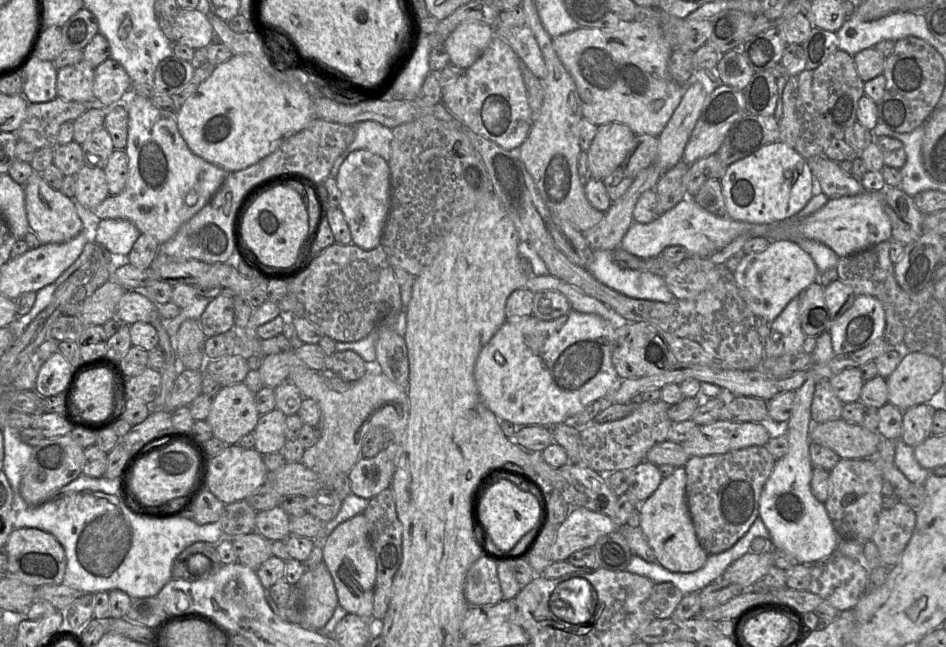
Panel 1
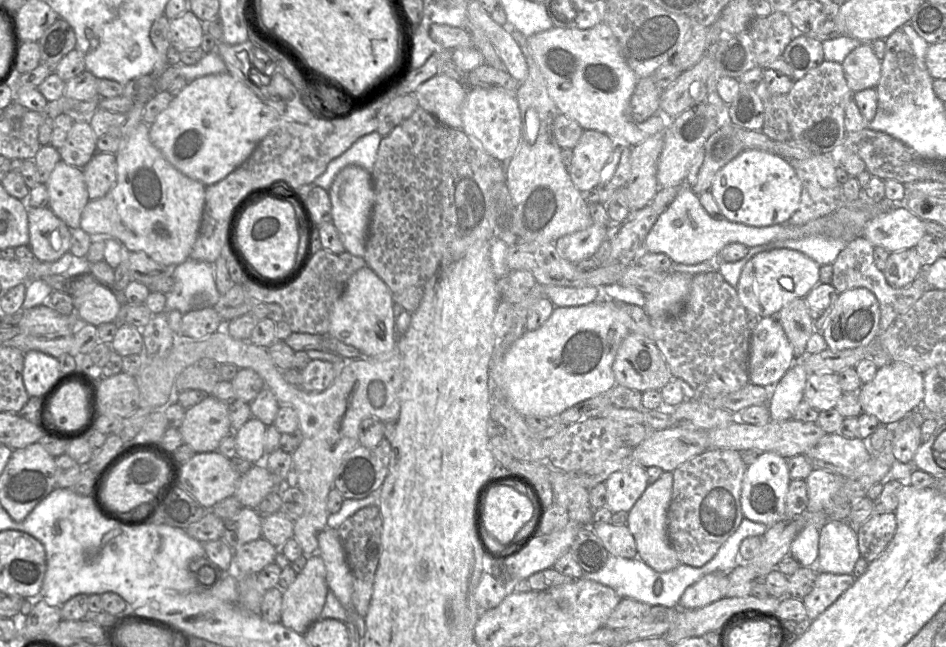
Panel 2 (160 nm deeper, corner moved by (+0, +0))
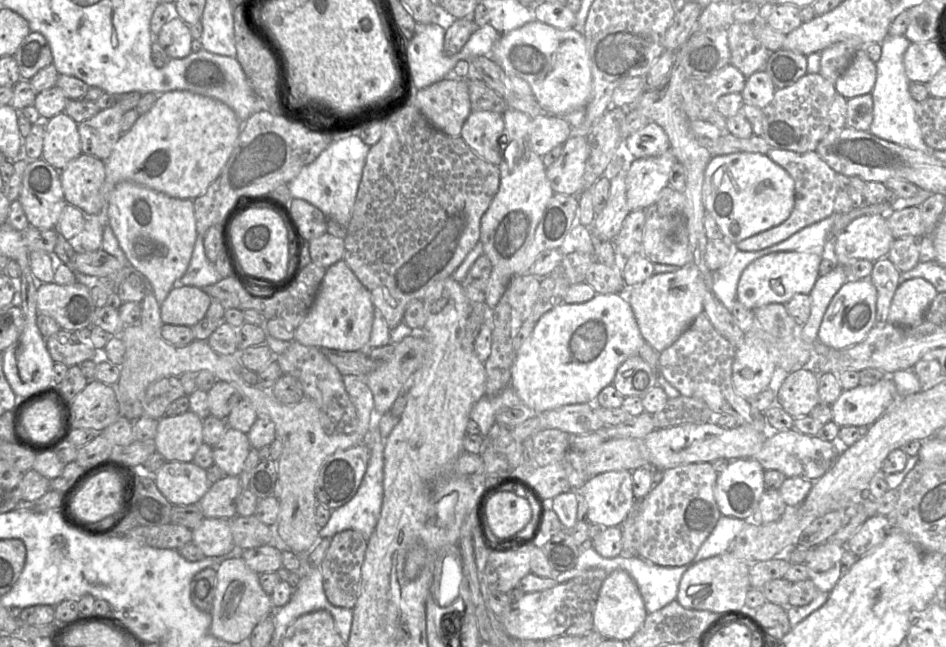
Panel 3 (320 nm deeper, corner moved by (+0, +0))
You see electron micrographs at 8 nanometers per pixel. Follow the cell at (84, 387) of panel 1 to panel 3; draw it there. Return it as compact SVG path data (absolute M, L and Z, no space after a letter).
M50 399L38 401L20 413L18 425L29 443L43 445L59 431L59 410Z

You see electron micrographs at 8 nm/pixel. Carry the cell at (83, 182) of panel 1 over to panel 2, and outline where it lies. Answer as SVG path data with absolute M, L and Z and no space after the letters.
M61 160L46 185L49 193L47 206L69 228L80 228L82 211L90 201L82 169Z

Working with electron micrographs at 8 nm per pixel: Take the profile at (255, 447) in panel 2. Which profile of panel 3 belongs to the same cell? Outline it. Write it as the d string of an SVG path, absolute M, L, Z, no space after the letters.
M228 428L212 448L214 465L227 476L239 476L252 447L247 433Z

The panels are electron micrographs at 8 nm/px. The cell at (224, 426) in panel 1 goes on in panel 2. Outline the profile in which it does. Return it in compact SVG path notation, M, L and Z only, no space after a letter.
M208 395L185 410L178 429L184 443L195 453L216 451L222 439L233 432L229 403Z

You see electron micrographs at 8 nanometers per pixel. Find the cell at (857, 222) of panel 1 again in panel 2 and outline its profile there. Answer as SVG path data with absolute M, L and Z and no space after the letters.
M686 185L681 186L679 194L659 215L656 223L648 233L643 250L650 253L664 253L673 261L681 264L698 264L719 255L720 251L732 243L741 243L749 248L766 245L775 241L802 239L810 236L829 236L845 241L862 236L862 231L848 220L848 211L856 210L842 206L830 215L812 220L801 226L789 223L765 227L749 226L726 218L716 220L703 208L699 196Z

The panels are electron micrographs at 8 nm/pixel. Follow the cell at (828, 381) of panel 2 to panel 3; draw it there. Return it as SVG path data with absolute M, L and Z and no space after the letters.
M807 369L790 372L776 392L775 403L793 418L807 416L820 403L818 374Z

